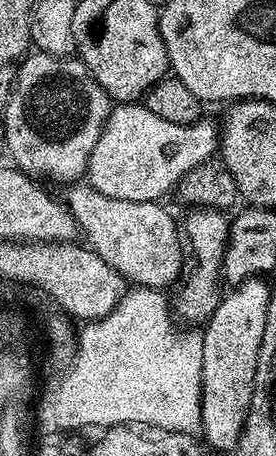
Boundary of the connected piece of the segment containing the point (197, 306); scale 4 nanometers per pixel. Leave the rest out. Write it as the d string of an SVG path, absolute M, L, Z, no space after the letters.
M196 207L187 213L187 221L182 221L181 224L181 236L189 253L189 267L170 289L169 303L171 312L180 321L183 319L184 325L203 326L213 314L213 310L217 310L221 299L219 284L221 285L223 255L227 249L229 220L228 217L223 217L226 215L222 211L213 208Z

